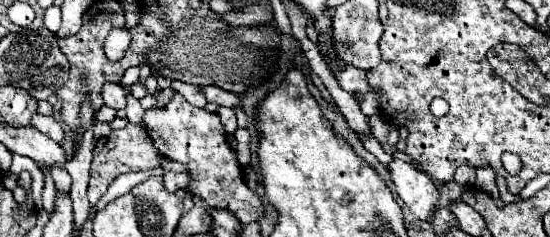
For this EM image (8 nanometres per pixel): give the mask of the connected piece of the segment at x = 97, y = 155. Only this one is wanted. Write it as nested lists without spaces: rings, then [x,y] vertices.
[[[129,123],[125,129],[115,129],[107,137],[101,137],[93,149],[93,163],[91,163],[91,179],[89,179],[89,203],[95,207],[99,197],[107,191],[107,187],[115,181],[121,173],[131,171],[153,171],[161,167],[161,153],[157,153],[153,141],[149,141],[149,135],[143,125]]]

